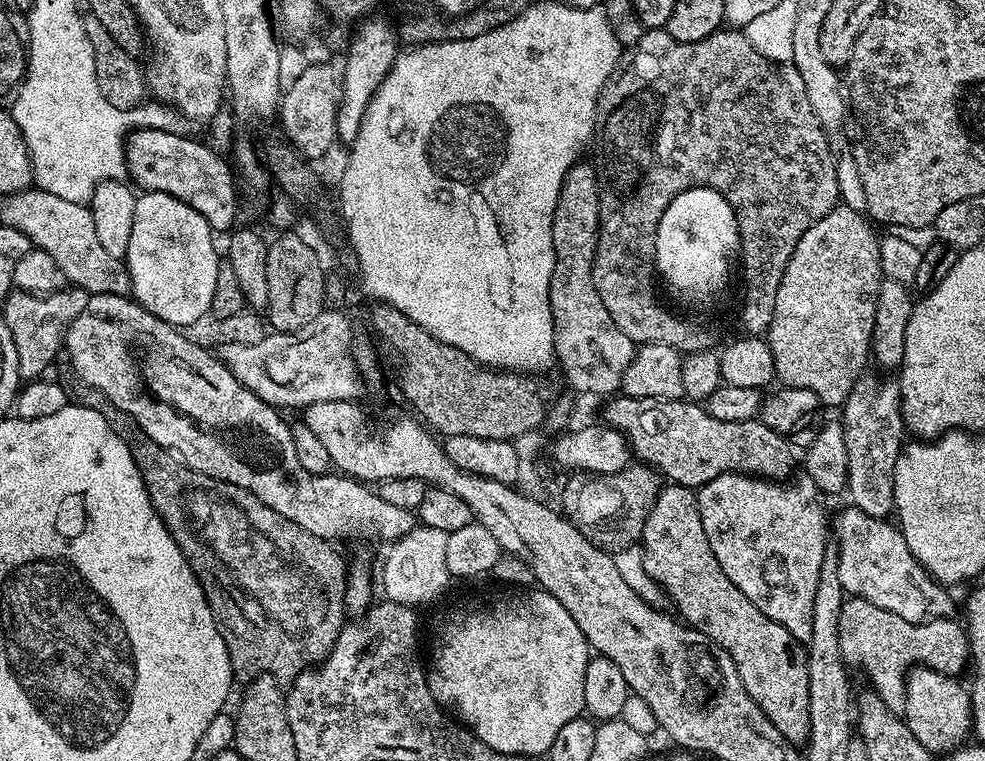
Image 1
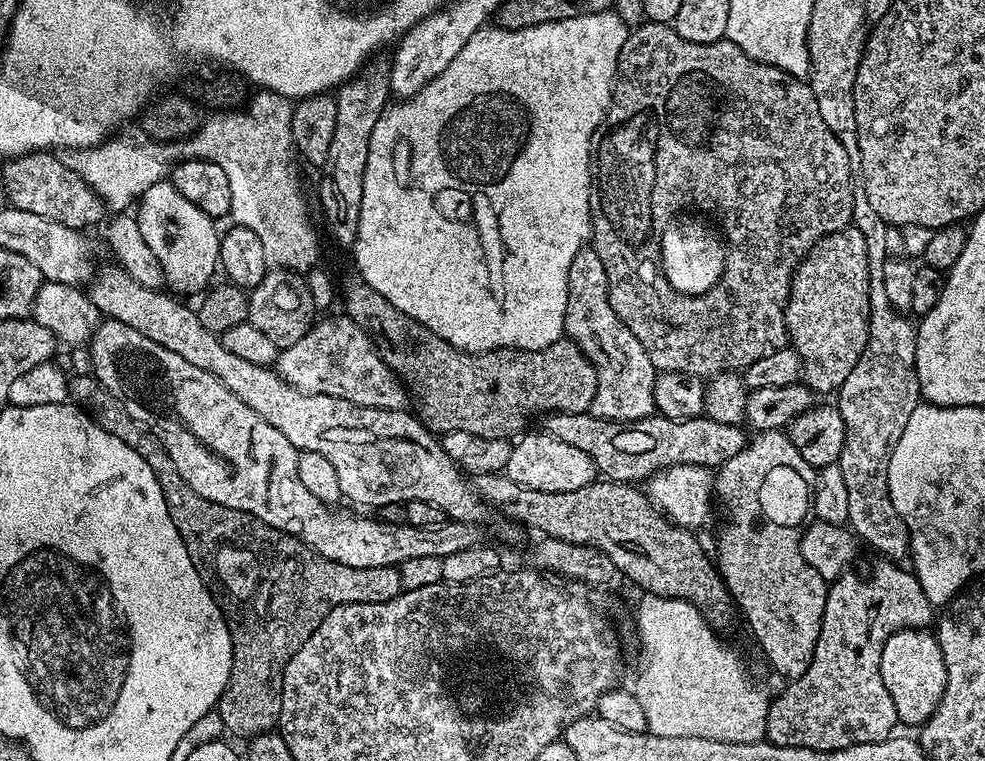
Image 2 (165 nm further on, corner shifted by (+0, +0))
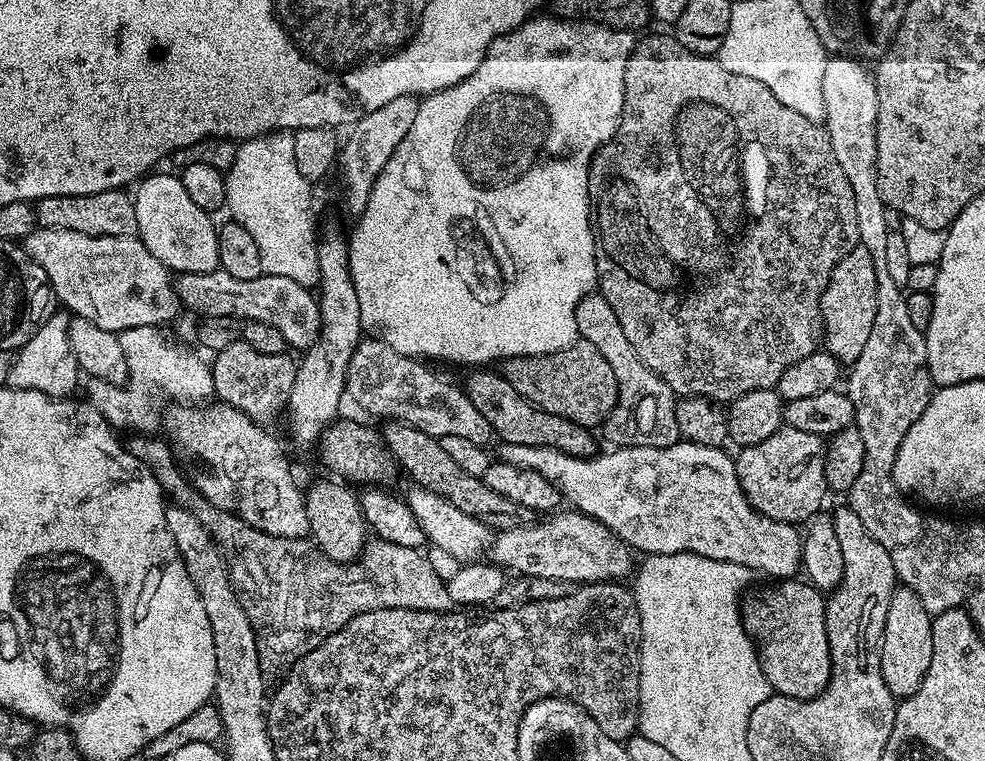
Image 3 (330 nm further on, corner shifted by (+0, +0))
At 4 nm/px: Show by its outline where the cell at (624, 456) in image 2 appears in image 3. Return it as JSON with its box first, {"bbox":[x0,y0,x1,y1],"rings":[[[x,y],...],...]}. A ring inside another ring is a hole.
{"bbox":[462,366,597,456],"rings":[[[476,366],[472,372],[462,381],[464,393],[474,402],[474,410],[486,418],[486,422],[492,427],[493,433],[505,444],[517,444],[518,446],[530,446],[531,448],[553,448],[559,452],[565,452],[571,456],[597,455],[596,440],[589,429],[578,426],[558,414],[550,414],[544,407],[537,406],[517,390],[507,378],[499,371],[488,372],[487,367]]]}

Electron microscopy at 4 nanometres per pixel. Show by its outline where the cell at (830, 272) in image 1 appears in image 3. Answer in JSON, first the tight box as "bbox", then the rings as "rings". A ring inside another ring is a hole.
{"bbox":[820,246,878,366],"rings":[[[857,246],[850,250],[834,266],[834,270],[828,279],[826,290],[820,299],[820,323],[822,325],[822,348],[829,352],[841,365],[850,366],[862,354],[867,340],[870,338],[870,329],[874,326],[874,310],[878,310],[878,290],[876,283],[878,278],[874,275],[874,258],[870,258],[870,250]]]}

